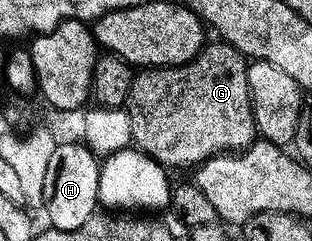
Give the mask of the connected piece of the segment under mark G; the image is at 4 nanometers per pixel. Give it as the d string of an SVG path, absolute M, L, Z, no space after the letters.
M209 44L189 65L141 72L129 93L126 108L134 127L133 142L157 164L169 170L192 171L218 156L239 155L257 144L255 111L252 110L252 93L247 81L249 62L234 46L217 44Z

